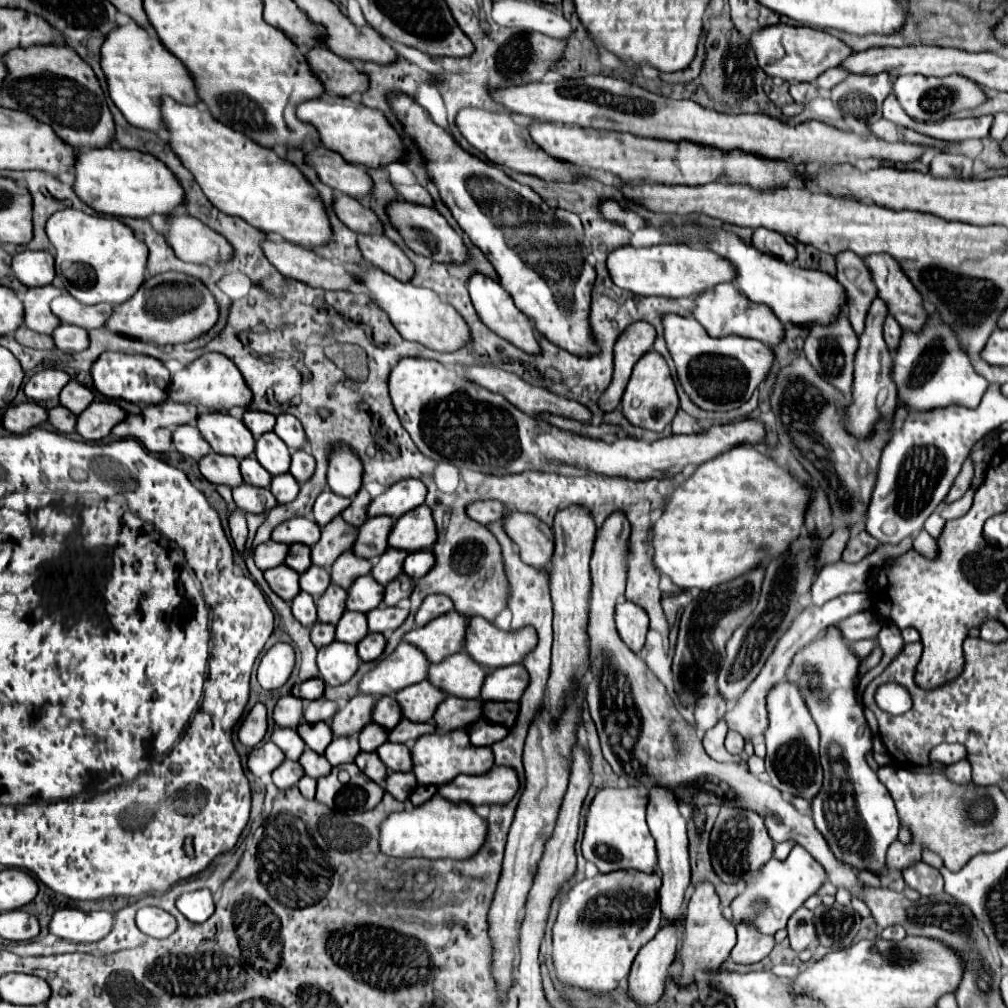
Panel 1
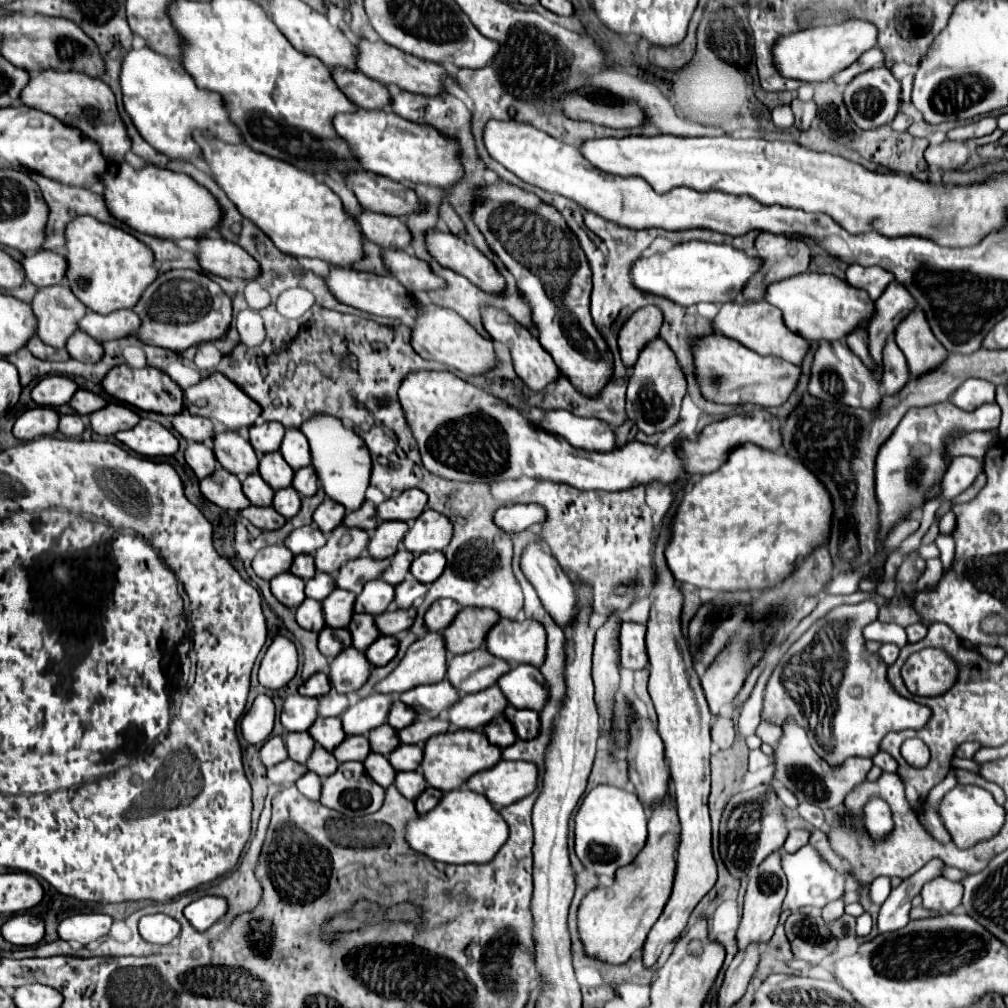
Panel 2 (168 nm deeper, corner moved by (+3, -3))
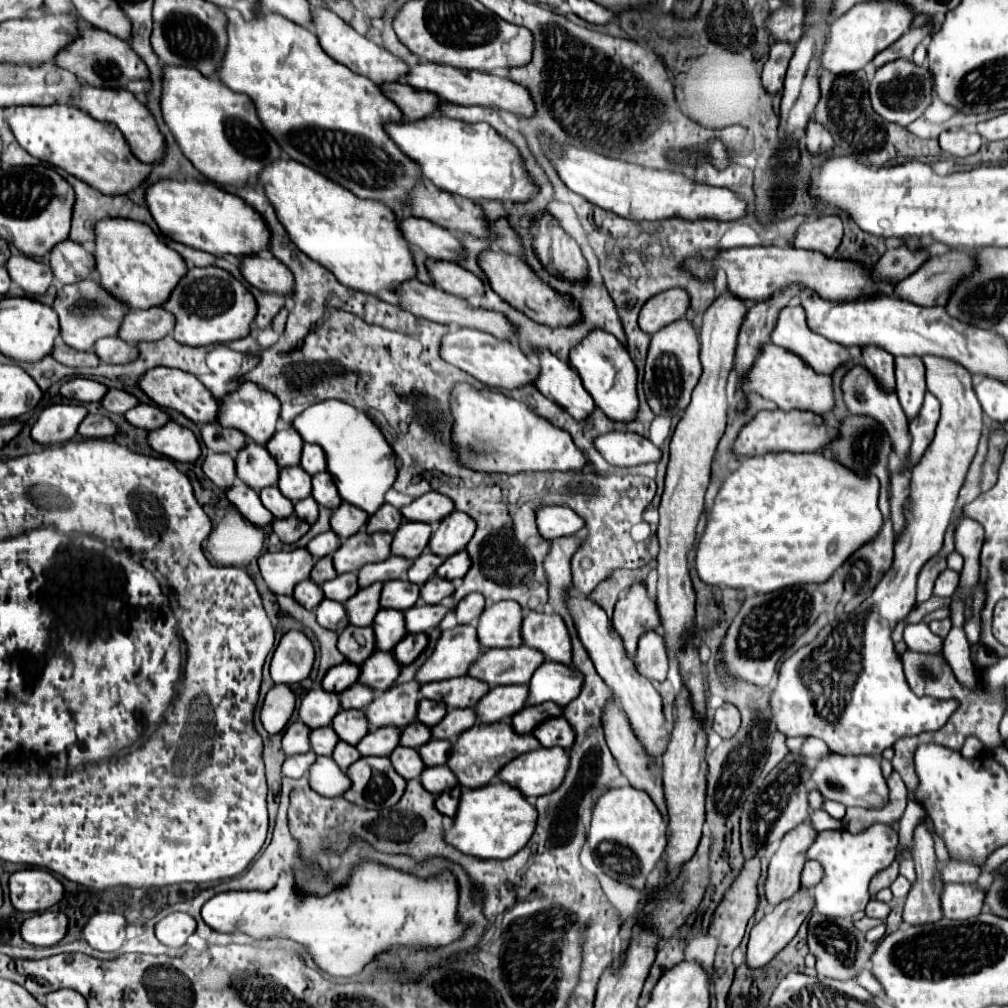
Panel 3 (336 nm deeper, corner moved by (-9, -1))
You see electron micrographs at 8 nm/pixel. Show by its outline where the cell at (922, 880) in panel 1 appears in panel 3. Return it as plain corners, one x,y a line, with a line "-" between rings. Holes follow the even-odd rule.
945,884
941,890
943,916
951,920
977,916
981,912
983,898
983,892
975,884

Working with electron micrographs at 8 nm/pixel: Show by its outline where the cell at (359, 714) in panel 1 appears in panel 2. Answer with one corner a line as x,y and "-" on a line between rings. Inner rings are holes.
375,692
373,696
367,696
367,698
359,700
357,704
349,706
345,710
345,714
341,716
345,734
347,736
353,736
353,734
365,734
367,736
369,730
387,722
391,704
393,704
391,694

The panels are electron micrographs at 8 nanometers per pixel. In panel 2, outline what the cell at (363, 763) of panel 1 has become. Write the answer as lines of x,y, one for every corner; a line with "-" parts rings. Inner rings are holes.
371,752
367,758
365,758
365,770
369,772
369,776
383,788
391,786
393,784
393,776
397,776
397,770
389,764
389,760
381,754
375,754

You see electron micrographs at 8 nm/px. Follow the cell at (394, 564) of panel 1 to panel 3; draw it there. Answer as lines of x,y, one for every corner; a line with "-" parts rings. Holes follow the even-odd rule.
425,550
419,558
413,560
411,568
407,570
407,578
409,578
409,582
421,586
423,582
427,582
427,580
435,574
435,570
437,570
437,566
439,566
441,562
443,562
441,556
437,556
437,554
433,554
433,552

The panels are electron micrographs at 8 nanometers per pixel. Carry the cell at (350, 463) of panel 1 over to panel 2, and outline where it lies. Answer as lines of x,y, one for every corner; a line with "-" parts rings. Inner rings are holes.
325,414
311,416
297,430
303,432
305,438
309,440
311,460
325,494
331,500
343,504
349,512
357,510
365,500
365,490
371,478
371,456
369,456
367,444
359,440
359,434
355,430
347,428
335,416
325,416

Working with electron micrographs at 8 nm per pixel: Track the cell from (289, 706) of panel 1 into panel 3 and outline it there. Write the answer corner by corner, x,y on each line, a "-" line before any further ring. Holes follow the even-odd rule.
323,688
309,690
299,706
299,720
303,724
307,724
311,730
321,728
321,726
329,726
329,722
339,712
339,706
341,704
339,704
337,694
325,692

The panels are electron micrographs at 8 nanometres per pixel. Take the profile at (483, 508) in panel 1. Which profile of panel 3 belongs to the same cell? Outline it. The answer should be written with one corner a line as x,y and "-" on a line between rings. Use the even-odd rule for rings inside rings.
541,506
535,510
535,524
543,538
553,540
561,536
571,536
583,528
583,520
565,506

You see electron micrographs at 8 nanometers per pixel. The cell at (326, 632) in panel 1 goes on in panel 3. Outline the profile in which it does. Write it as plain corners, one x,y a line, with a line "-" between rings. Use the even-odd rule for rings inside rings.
347,626
347,628
343,628
339,632
337,648
349,662
361,664
375,650
375,646
373,646
373,630

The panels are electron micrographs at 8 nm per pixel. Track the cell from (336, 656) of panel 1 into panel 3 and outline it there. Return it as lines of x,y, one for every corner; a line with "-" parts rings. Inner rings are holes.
375,650
363,664
359,664
359,684
373,690
387,690
399,676
399,662
395,662
391,652

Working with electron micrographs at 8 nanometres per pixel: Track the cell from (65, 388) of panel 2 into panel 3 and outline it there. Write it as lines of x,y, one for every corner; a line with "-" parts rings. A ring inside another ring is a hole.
71,378
65,384
61,384
59,394
67,400
77,402
99,402
107,392
105,384
99,384
89,378

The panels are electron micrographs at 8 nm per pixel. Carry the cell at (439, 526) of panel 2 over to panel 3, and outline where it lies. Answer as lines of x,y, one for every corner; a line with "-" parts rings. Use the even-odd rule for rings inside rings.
455,510
439,522
437,530
429,540
429,550
437,556
447,558
463,550
471,540
473,532
475,532
475,522
465,512

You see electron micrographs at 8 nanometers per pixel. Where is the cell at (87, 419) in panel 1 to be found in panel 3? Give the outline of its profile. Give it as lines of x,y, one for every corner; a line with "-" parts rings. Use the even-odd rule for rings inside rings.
137,404
135,408
127,410
127,412
123,414
123,418
125,418
131,426
143,428
143,430
155,430
157,426
163,426
163,424
169,420
169,416
167,416
161,408
149,406
149,404

